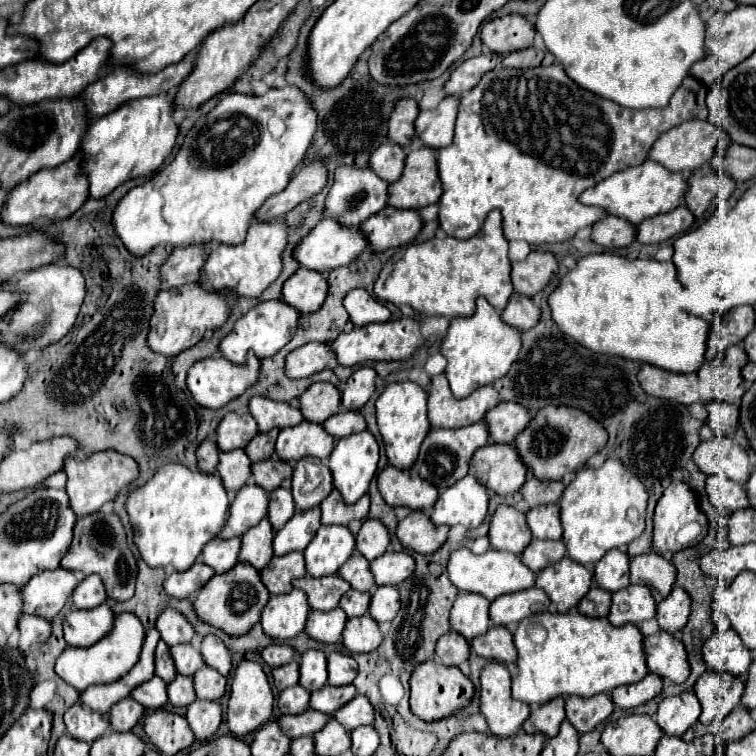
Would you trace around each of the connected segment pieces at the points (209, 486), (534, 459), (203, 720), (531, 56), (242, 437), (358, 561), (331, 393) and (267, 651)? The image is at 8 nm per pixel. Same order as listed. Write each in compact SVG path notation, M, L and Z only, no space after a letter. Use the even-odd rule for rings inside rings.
M179 463L163 465L145 485L129 491L125 509L133 525L133 543L149 567L187 571L201 547L217 537L229 517L229 497L217 475L191 471Z
M549 405L541 409L517 435L513 441L521 461L527 465L527 471L533 473L539 481L559 481L565 473L571 473L587 463L587 459L599 453L607 443L607 433L601 423L581 409L565 405Z
M193 701L187 707L185 719L197 741L213 737L221 723L221 705L217 701Z
M529 47L523 51L513 51L503 57L505 67L515 67L515 69L531 69L539 67L543 61L543 51L537 47Z
M227 413L215 433L217 433L215 443L217 443L219 451L243 449L257 435L257 423L253 421L253 417L249 413L245 413L245 415Z
M353 553L351 559L341 565L341 571L337 571L337 575L345 579L355 591L369 591L371 587L375 587L373 575L369 571L369 561L359 553Z
M313 383L301 397L299 407L305 421L323 423L331 415L339 411L341 405L341 393L331 383Z
M269 645L261 651L261 657L269 667L281 667L281 665L293 661L293 655L295 655L295 651L287 645Z

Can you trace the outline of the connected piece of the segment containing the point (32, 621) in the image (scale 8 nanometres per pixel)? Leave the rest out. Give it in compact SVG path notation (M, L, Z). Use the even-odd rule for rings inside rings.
M21 615L17 627L19 627L19 633L21 633L17 649L21 653L25 653L31 645L41 643L43 639L47 639L51 635L51 623L45 621L45 619L39 619L35 615Z

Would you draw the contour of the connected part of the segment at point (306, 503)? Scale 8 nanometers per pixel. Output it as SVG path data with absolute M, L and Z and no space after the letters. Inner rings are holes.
M301 459L293 467L291 493L295 509L307 511L317 507L333 489L333 477L329 473L327 461L321 459Z

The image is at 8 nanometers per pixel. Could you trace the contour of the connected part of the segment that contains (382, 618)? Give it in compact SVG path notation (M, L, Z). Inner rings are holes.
M377 587L377 591L371 597L369 603L369 615L371 619L375 619L379 625L393 621L393 617L399 611L399 593L395 587Z

